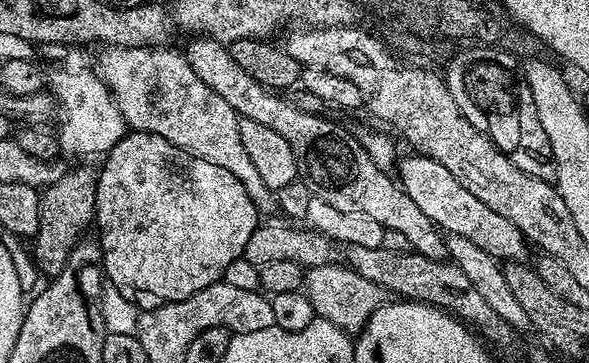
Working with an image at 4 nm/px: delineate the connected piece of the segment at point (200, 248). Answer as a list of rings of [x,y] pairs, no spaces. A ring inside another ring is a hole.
[[[132,130],[126,131],[125,137],[104,157],[103,163],[105,165],[97,172],[95,232],[97,228],[98,234],[96,233],[96,235],[99,237],[101,246],[101,264],[103,269],[105,268],[105,276],[109,279],[108,283],[115,290],[119,290],[119,294],[123,294],[123,298],[127,298],[127,302],[136,304],[138,309],[144,310],[157,308],[160,304],[170,304],[172,300],[191,298],[191,294],[218,283],[227,270],[227,266],[231,265],[231,262],[235,262],[236,259],[244,257],[247,242],[250,241],[251,234],[255,234],[259,223],[259,217],[257,217],[259,209],[257,203],[247,194],[247,190],[243,190],[243,182],[239,182],[239,178],[235,178],[235,174],[231,174],[231,170],[223,170],[223,166],[215,166],[215,162],[207,162],[203,158],[179,150],[179,146],[167,142],[167,138],[159,138],[159,134],[147,134]]]

